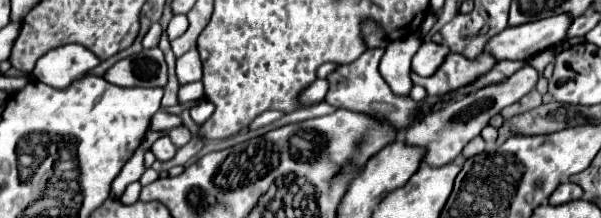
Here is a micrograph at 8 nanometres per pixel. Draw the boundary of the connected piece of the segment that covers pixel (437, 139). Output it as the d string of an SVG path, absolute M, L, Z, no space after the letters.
M527 64L525 68L517 70L511 78L507 78L505 82L499 84L491 84L485 86L485 90L477 90L457 102L453 102L453 106L445 106L445 110L441 110L441 114L431 114L429 118L425 118L425 122L421 122L421 126L413 126L413 130L409 130L409 134L405 134L405 142L413 144L413 146L425 146L427 148L427 156L423 158L423 164L433 164L433 166L443 166L453 162L463 146L481 134L481 130L489 124L489 118L499 114L505 106L509 106L511 102L517 102L519 98L523 98L529 90L535 88L539 80L539 72Z

